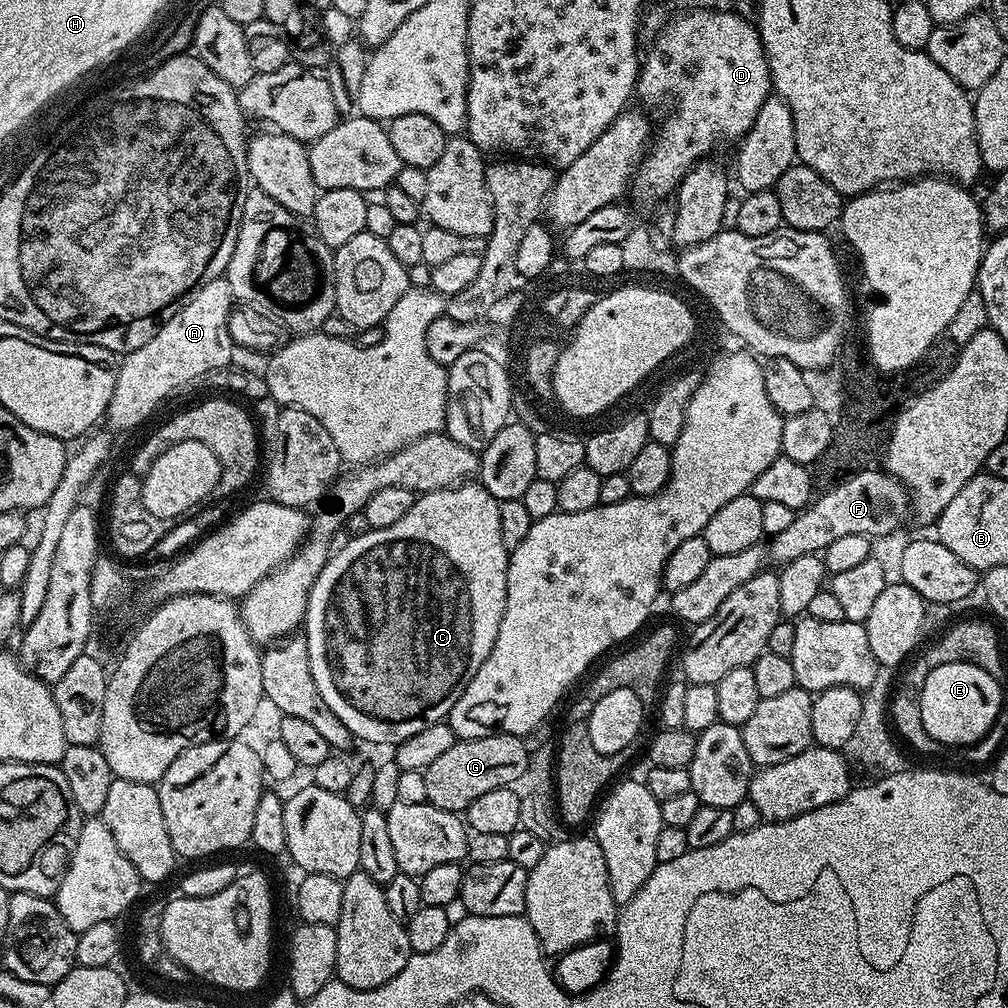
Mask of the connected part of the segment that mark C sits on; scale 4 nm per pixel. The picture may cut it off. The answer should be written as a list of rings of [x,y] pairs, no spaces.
[[[461,482],[454,488],[439,488],[417,495],[414,506],[410,506],[410,511],[400,521],[394,522],[394,526],[364,530],[361,536],[346,541],[340,549],[337,547],[329,555],[308,595],[308,609],[304,615],[302,631],[308,643],[308,661],[310,674],[314,674],[314,686],[318,686],[318,694],[322,694],[326,706],[330,706],[330,710],[342,718],[346,730],[350,730],[357,741],[395,746],[418,734],[418,730],[426,730],[426,726],[441,723],[454,702],[462,698],[462,690],[470,686],[470,678],[478,674],[478,666],[486,662],[498,638],[498,626],[502,626],[508,593],[510,549],[502,546],[502,530],[498,523],[499,505],[500,501],[494,499],[479,482]]]

